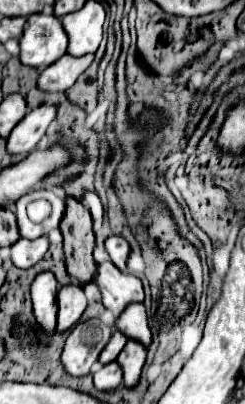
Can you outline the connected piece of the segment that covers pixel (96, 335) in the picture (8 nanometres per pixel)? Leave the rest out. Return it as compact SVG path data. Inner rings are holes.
M99 319L79 321L67 337L61 361L69 375L81 377L91 371L91 365L99 359L99 353L111 339L113 329Z

